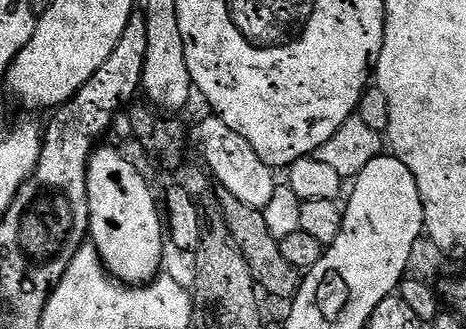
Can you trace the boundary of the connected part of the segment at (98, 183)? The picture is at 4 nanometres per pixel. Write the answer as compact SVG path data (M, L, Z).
M98 148L89 160L87 171L87 199L89 200L89 237L91 244L101 256L105 270L112 273L118 281L126 285L139 287L148 283L162 272L161 260L165 257L167 237L163 232L163 213L159 201L153 198L153 189L149 181L124 157L113 149Z

